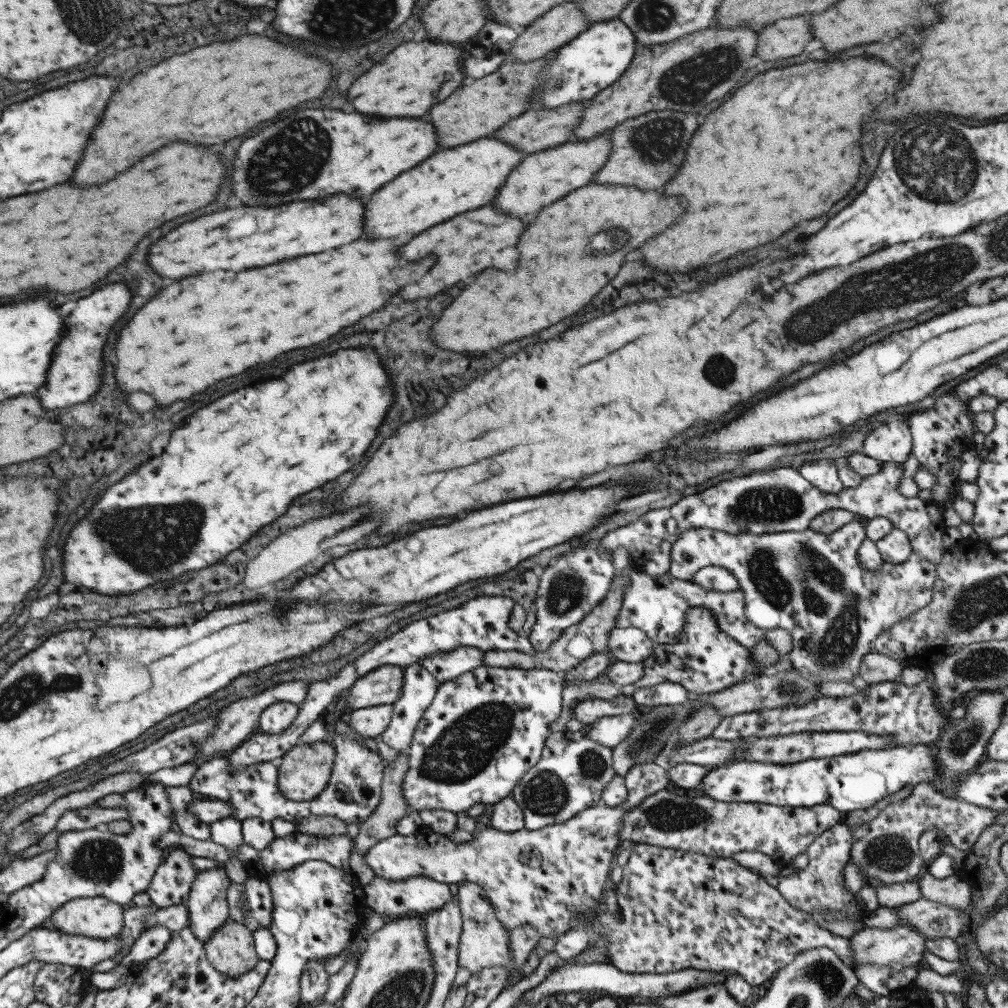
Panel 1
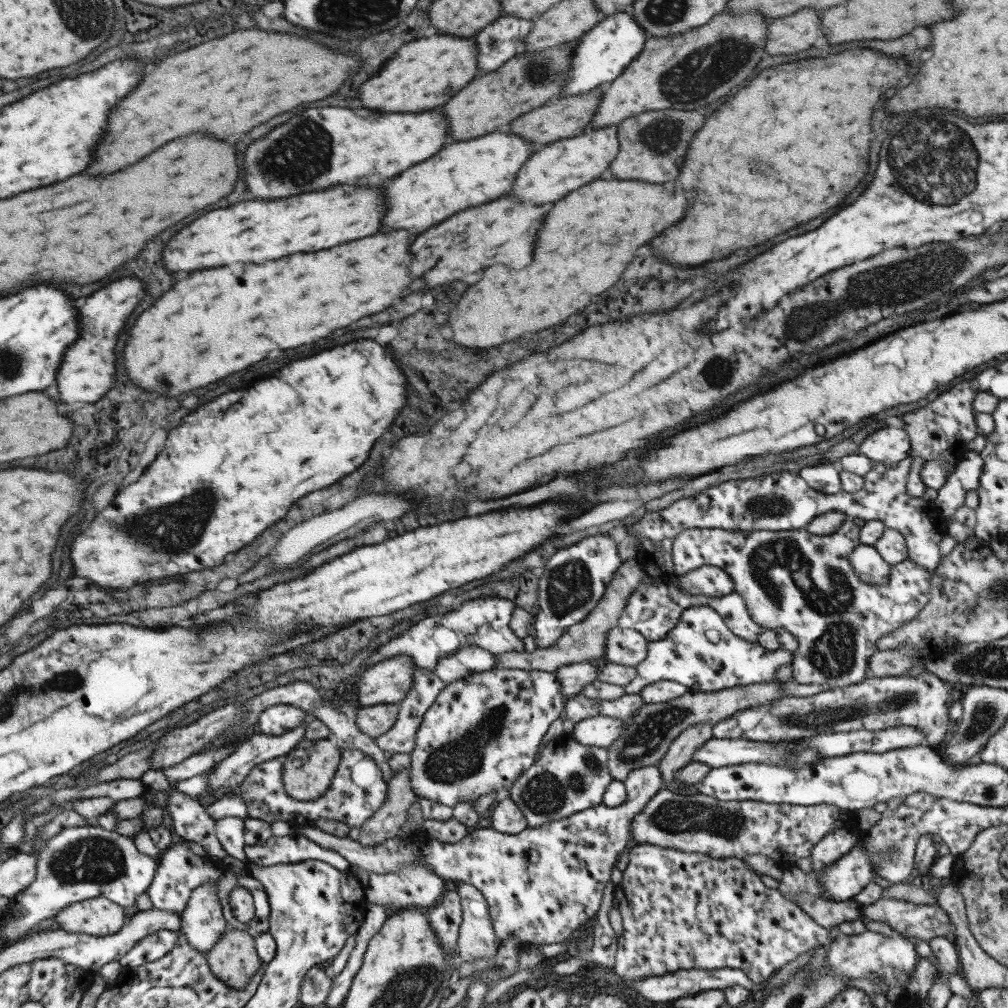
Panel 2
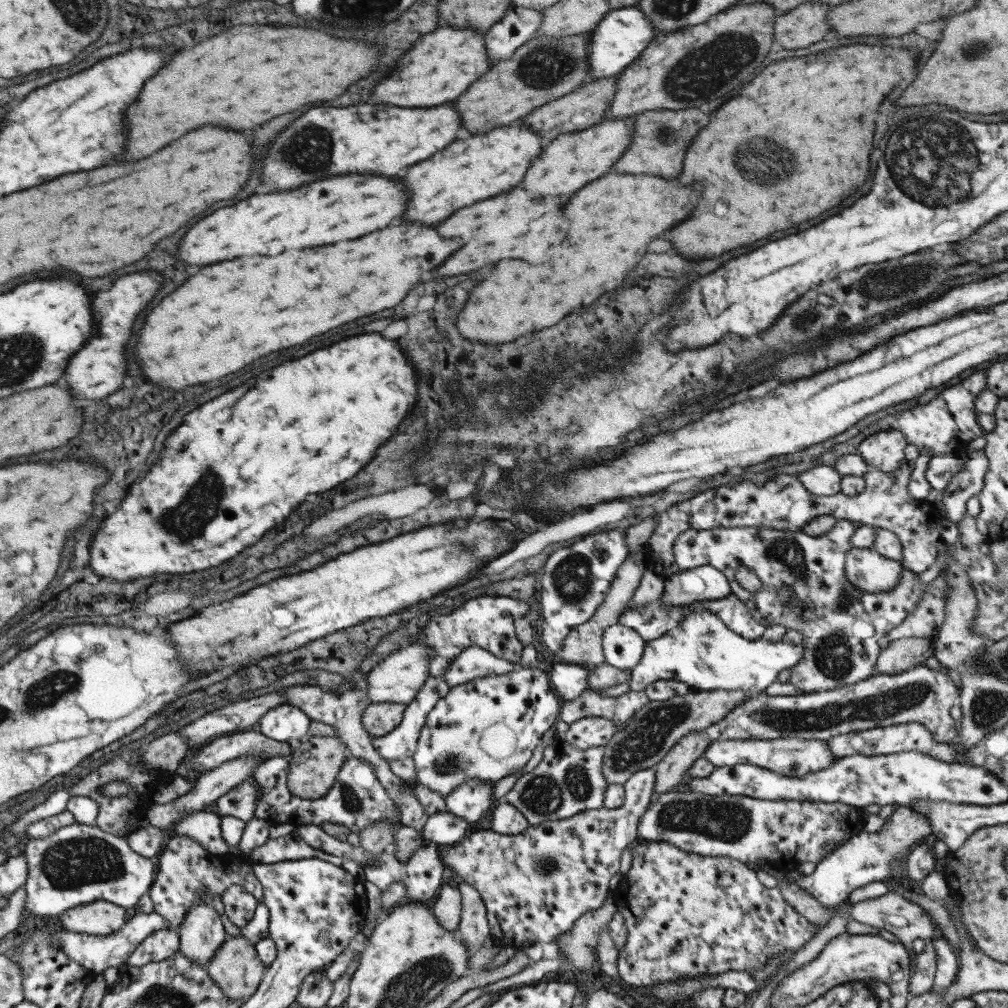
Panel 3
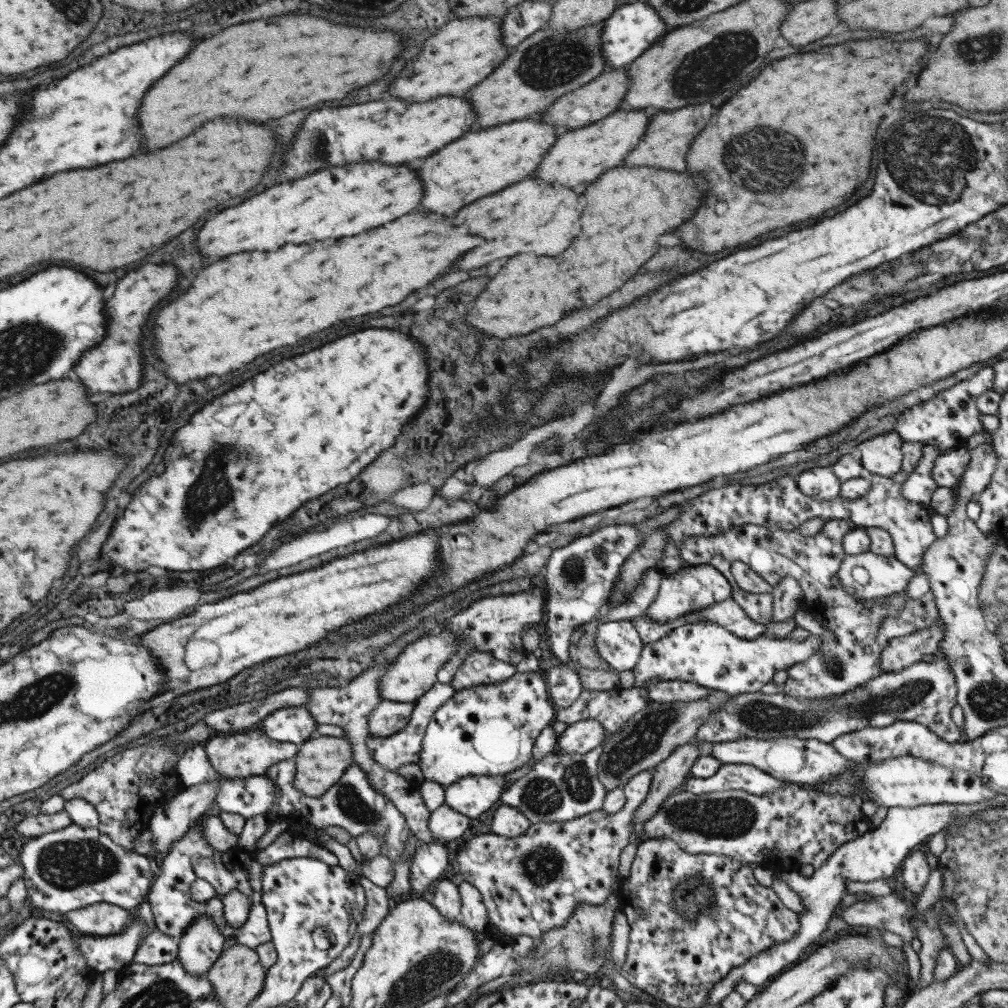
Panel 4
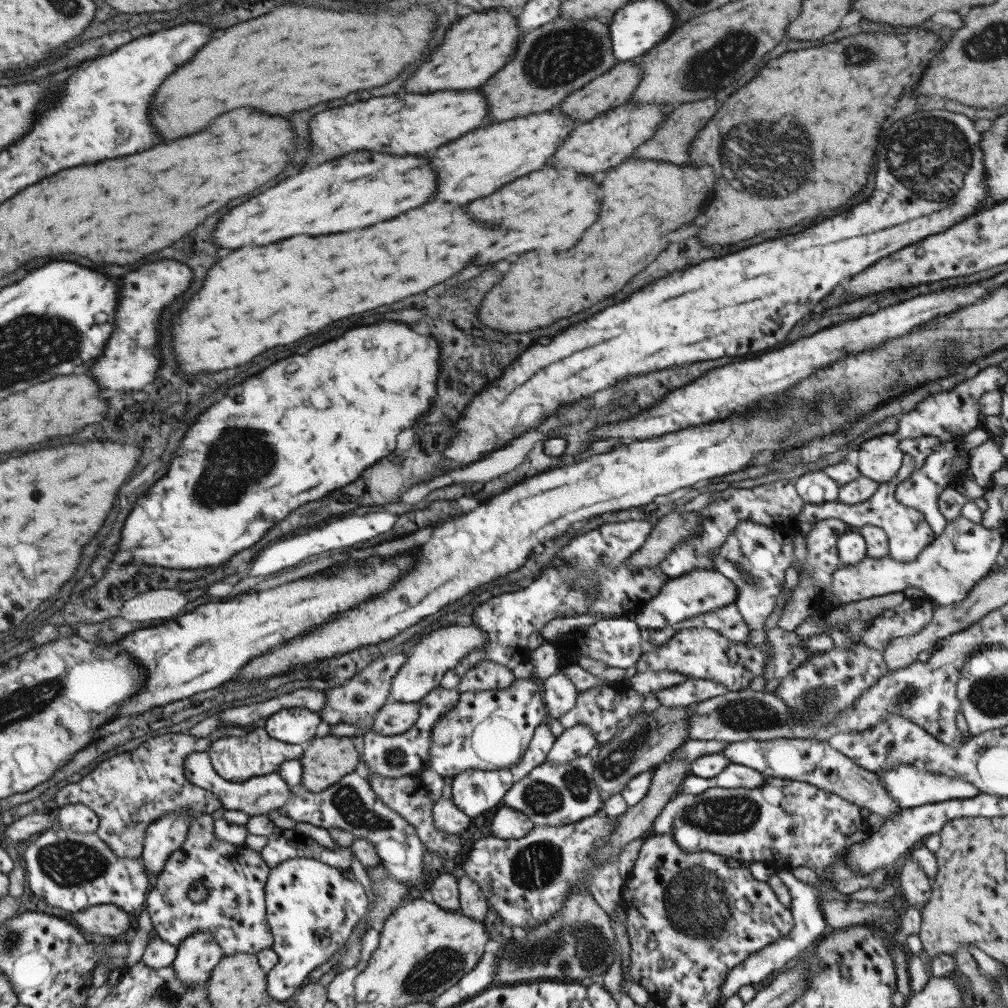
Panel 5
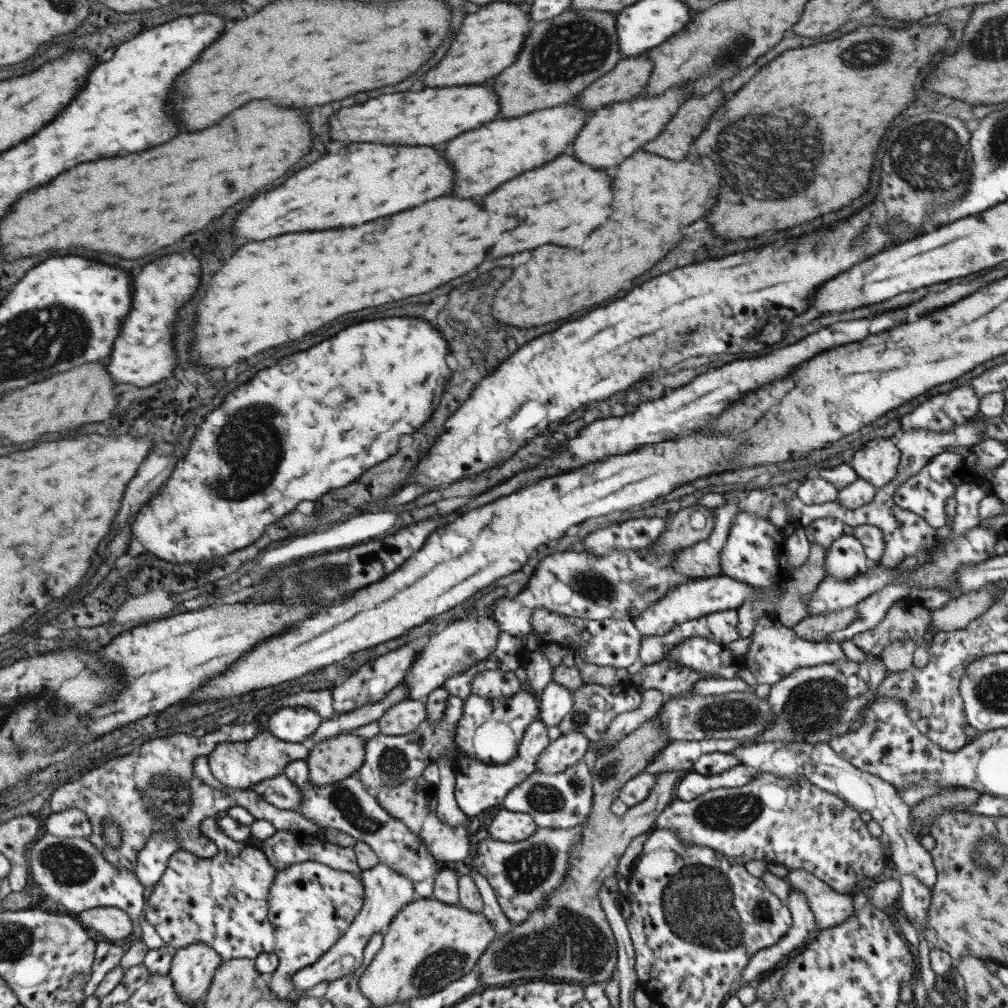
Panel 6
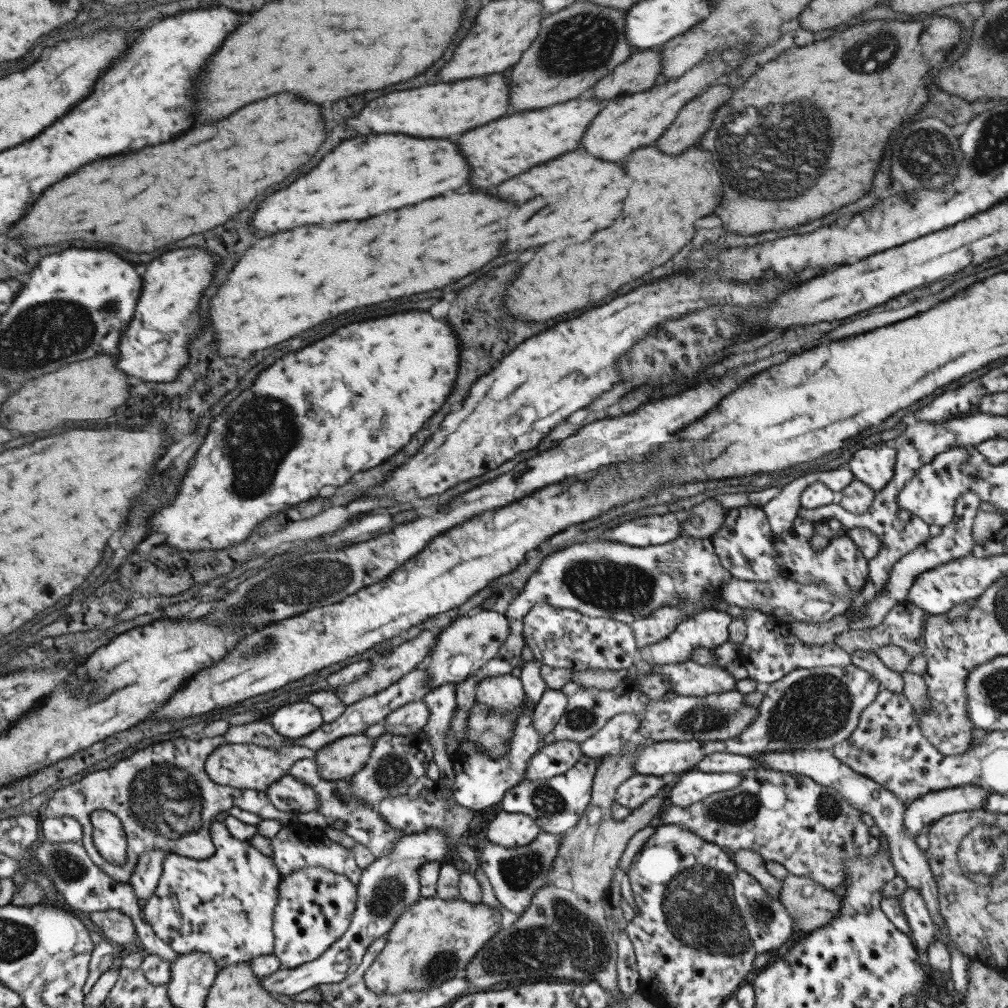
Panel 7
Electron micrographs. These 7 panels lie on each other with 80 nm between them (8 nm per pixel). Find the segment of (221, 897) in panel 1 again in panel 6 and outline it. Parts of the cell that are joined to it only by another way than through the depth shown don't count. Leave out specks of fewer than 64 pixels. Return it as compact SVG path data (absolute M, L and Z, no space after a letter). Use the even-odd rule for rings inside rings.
M187 944L172 953L168 970L173 990L185 1004L203 1001L215 969L221 965L220 956L206 944Z

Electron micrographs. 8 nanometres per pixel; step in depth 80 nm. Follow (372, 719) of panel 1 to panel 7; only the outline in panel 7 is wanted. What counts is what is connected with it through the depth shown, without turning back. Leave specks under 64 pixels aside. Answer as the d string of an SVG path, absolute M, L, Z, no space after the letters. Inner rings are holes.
M422 700L408 702L387 714L382 722L385 733L411 735L423 730L429 711Z

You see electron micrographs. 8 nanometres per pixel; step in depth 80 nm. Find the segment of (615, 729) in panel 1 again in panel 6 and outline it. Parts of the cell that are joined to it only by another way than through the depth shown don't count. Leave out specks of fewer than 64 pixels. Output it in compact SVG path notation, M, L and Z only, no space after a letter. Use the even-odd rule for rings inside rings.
M569 732L549 741L538 756L534 770L545 773L561 772L575 764L588 749L589 740L580 732Z

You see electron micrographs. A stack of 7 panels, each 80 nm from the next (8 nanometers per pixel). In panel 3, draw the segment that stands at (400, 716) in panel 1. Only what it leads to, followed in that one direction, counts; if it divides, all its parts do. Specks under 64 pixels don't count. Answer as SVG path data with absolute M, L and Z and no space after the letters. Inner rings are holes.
M428 676L415 698L406 704L401 722L387 734L372 737L371 744L385 761L411 757L416 749L419 731L426 715L435 703L449 692L448 684L441 676Z

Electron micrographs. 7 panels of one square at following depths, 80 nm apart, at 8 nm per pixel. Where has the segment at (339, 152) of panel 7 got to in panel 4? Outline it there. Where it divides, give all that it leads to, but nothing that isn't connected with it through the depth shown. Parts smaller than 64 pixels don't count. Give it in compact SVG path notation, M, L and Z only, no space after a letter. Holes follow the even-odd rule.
M357 162L345 168L327 168L313 172L309 176L277 184L269 190L263 190L261 194L243 200L241 204L227 208L213 216L205 226L197 232L195 244L199 254L203 256L227 256L241 250L261 250L269 252L275 250L287 242L301 244L307 240L327 240L327 238L341 238L341 236L355 236L363 230L381 226L385 222L391 222L407 212L411 212L419 200L421 200L421 180L417 180L417 174L409 170L407 166L385 166L377 162Z

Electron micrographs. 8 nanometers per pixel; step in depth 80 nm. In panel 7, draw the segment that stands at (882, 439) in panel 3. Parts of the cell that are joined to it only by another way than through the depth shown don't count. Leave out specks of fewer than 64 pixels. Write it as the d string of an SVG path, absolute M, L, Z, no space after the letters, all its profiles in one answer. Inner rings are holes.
M877 443L873 448L856 450L845 464L854 480L865 484L871 491L881 491L893 478L895 449L885 443Z

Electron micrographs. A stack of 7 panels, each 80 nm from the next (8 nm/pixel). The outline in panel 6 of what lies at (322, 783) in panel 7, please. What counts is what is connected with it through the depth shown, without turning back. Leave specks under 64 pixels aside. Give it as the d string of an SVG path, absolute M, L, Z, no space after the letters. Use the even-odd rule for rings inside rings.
M305 759L293 760L282 772L291 783L300 790L302 799L300 807L295 810L299 816L313 822L323 830L336 829L364 843L377 856L379 863L385 864L389 870L403 875L411 882L413 892L420 897L432 895L433 882L439 870L437 863L426 849L425 844L403 822L387 814L378 805L376 797L363 788L359 777L350 775L343 780L318 787L308 781L308 766Z

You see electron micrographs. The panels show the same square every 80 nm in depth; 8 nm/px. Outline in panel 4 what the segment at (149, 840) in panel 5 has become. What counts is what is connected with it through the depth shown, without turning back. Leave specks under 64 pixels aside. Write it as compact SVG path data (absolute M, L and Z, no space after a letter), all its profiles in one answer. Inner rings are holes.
M216 775L218 776L216 780L210 780L210 782L206 782L205 784L187 786L180 794L174 796L171 800L157 807L152 812L151 819L149 819L149 823L146 825L149 832L151 832L151 851L145 859L151 861L154 868L159 864L165 853L169 851L171 843L175 842L182 835L185 835L189 829L189 825L195 819L199 818L199 816L203 815L203 812L213 804L218 782L223 779L231 779L228 776Z

